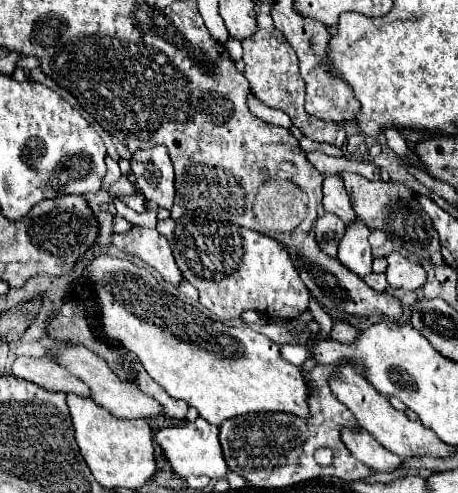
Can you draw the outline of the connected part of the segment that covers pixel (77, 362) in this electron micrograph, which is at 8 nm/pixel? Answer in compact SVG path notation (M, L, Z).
M67 343L65 349L63 349L59 355L57 355L57 353L53 353L53 355L55 355L57 361L59 361L63 367L67 367L73 375L81 377L81 379L89 385L89 389L91 389L91 393L93 393L93 401L95 401L97 405L105 407L107 411L111 411L115 417L121 417L121 419L137 419L137 417L155 419L155 417L163 415L163 411L161 411L161 407L159 407L157 401L153 401L149 395L145 395L135 383L121 381L121 379L109 369L109 365L107 365L107 361L105 361L103 357L91 355L91 351L85 349L83 345L69 345L69 343Z

